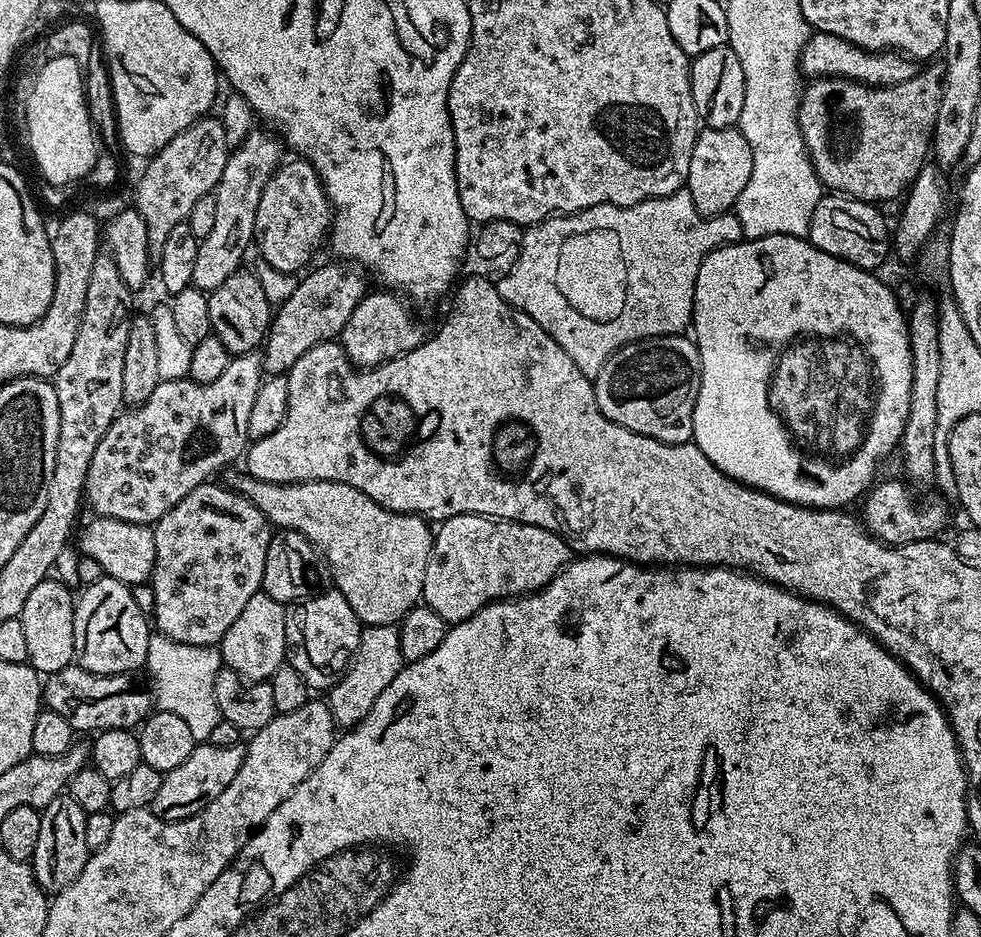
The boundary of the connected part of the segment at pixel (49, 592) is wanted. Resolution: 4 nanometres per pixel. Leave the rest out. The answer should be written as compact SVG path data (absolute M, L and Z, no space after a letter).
M56 578L38 582L30 598L26 598L26 606L22 606L19 620L26 633L26 650L28 663L41 674L57 672L73 663L74 650L74 603L73 589L60 584Z

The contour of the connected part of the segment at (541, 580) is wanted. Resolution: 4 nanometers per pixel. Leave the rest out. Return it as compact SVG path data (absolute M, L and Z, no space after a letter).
M458 514L449 520L439 521L432 538L432 553L426 562L423 578L423 603L435 610L449 625L461 624L486 605L519 598L530 592L538 592L554 577L568 567L574 553L558 534L542 526L519 524L517 520L497 520L479 514Z

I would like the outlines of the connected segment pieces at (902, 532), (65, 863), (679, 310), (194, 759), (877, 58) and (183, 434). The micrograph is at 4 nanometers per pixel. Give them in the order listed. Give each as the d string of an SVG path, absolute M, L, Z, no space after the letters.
M903 479L882 480L862 500L862 523L868 529L869 536L881 544L893 546L937 539L941 535L939 532L948 524L948 508L944 505L947 503L943 499L935 498L936 500L924 500L919 504L912 497L913 489Z
M61 794L50 802L40 812L42 830L38 830L38 843L34 846L34 854L30 861L32 873L43 892L55 894L66 890L78 874L82 874L82 866L86 866L90 855L86 846L86 818L88 813L74 802L74 798L67 794Z
M686 190L672 192L669 196L661 196L655 200L643 200L641 204L635 204L629 208L620 208L617 204L599 204L593 208L587 208L581 212L569 212L558 216L552 216L549 220L543 220L541 224L531 225L523 233L520 256L512 268L507 269L501 280L495 281L498 294L510 306L530 314L570 358L574 358L574 366L582 370L590 378L596 377L602 370L602 366L609 358L623 348L626 344L632 344L635 340L650 340L653 336L678 336L681 335L692 323L692 307L694 306L694 286L698 282L698 270L702 262L716 248L726 244L738 244L745 239L742 226L738 222L735 214L725 214L722 216L704 216L694 206L694 198Z
M197 743L196 749L190 758L186 758L186 762L182 762L182 766L174 766L174 770L164 773L162 786L152 803L152 813L163 820L185 820L210 806L210 802L214 802L214 798L218 798L230 782L234 782L234 774L238 774L244 761L244 750L243 743L234 746Z
M813 31L804 43L800 55L799 71L808 78L821 76L843 76L846 80L857 80L859 84L871 84L873 88L891 88L893 84L900 84L909 80L918 71L917 61L891 50L870 52L867 48L860 48L846 38L838 38L838 34L826 34Z
M259 351L244 352L241 356L232 356L229 359L226 370L214 378L214 382L199 384L197 380L185 378L181 380L161 380L158 386L154 386L154 394L146 398L146 402L135 405L131 410L121 411L116 417L116 421L106 430L102 442L98 442L98 450L90 458L90 470L84 486L84 495L86 497L87 507L93 508L96 516L105 516L106 518L118 518L122 522L134 522L135 524L155 525L156 521L163 518L190 490L194 490L199 484L211 481L216 471L227 469L236 459L245 455L246 449L250 443L248 439L248 427L250 426L250 410L254 406L254 398L258 394L262 381L265 379L264 357Z

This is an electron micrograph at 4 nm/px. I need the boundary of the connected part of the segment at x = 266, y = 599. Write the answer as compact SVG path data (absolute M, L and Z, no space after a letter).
M263 590L256 592L254 598L250 598L250 602L246 602L242 614L238 614L238 618L232 623L230 630L226 630L226 634L220 640L218 647L223 667L234 670L239 676L247 680L271 681L274 670L278 670L278 666L285 663L286 660L285 605L279 604L274 598L270 598L270 594L266 594Z

